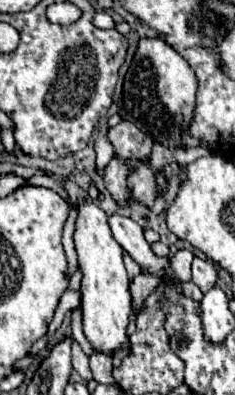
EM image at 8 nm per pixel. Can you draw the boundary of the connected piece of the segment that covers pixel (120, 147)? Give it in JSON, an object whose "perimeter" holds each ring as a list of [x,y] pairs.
{"perimeter":[[[123,120],[109,130],[109,140],[119,158],[147,158],[151,156],[153,138],[143,134],[135,124]]]}

